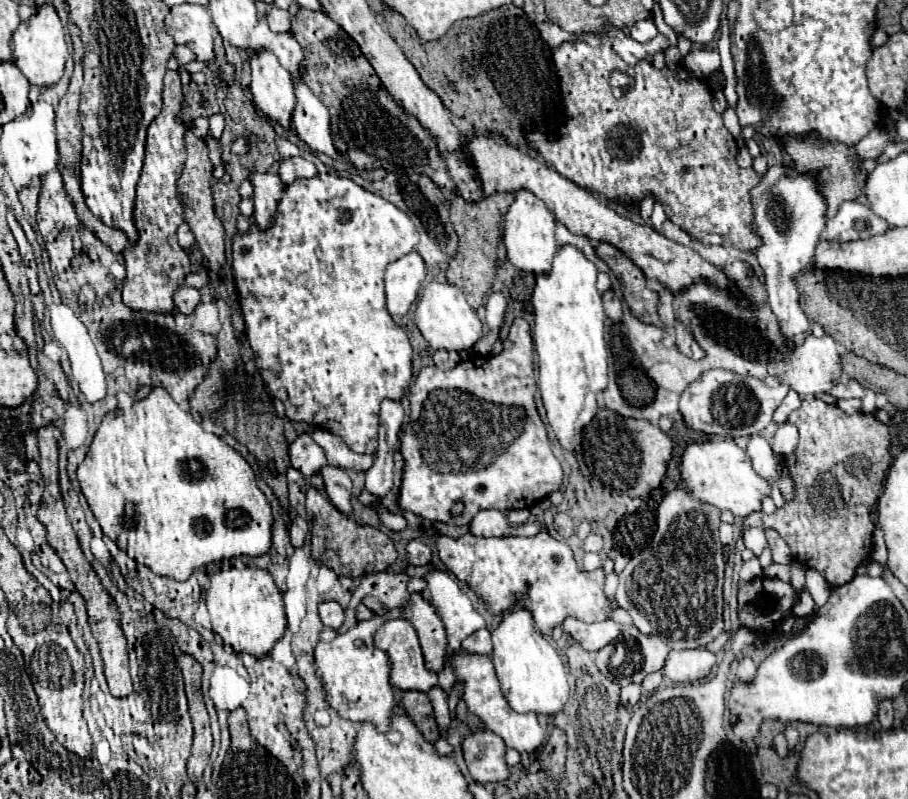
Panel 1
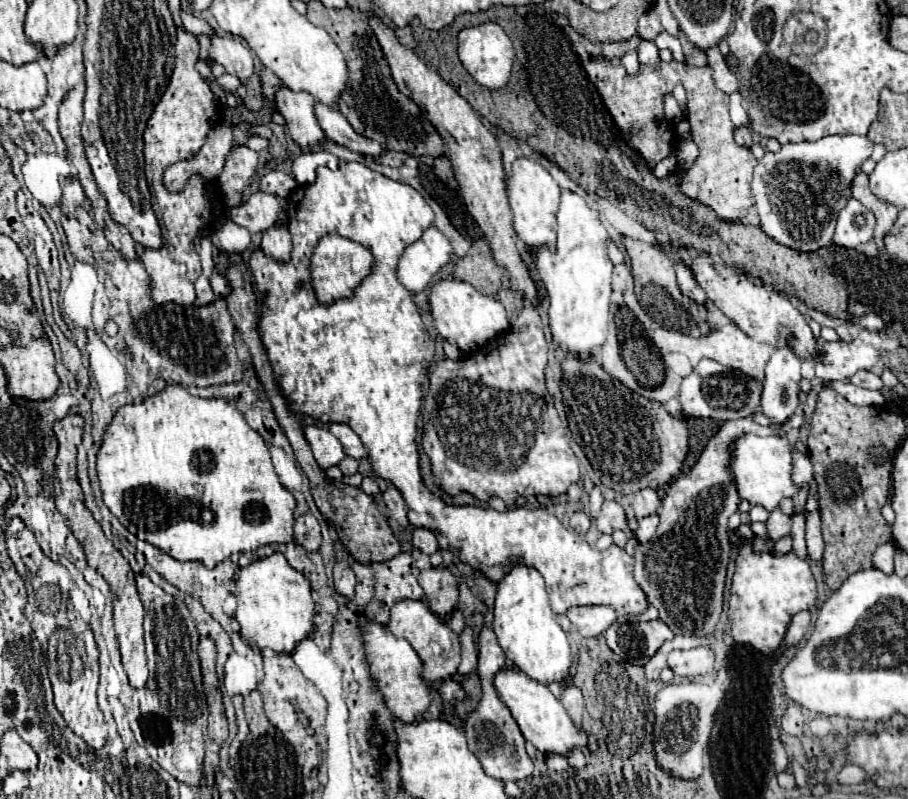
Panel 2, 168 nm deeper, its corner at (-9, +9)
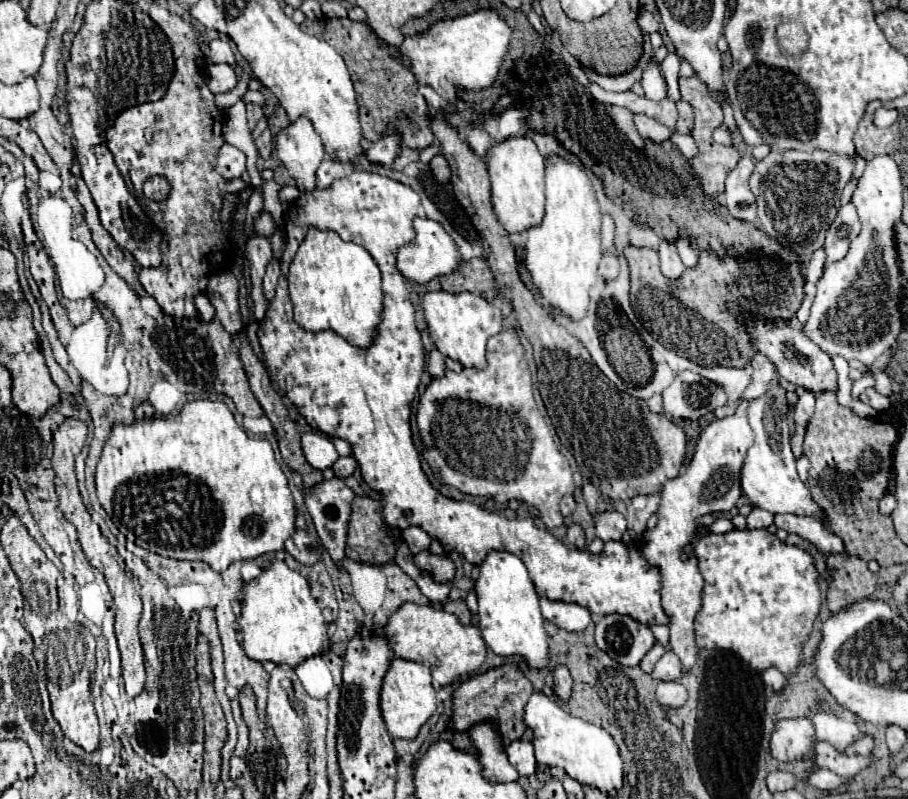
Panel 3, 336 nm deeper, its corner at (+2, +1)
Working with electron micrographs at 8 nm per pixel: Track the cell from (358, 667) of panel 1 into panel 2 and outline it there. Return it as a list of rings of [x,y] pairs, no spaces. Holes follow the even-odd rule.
[[[366,623],[362,627],[362,637],[366,645],[366,657],[370,663],[370,675],[378,681],[378,689],[382,691],[386,707],[402,723],[414,723],[416,717],[428,711],[432,703],[430,687],[422,677],[422,669],[424,669],[422,659],[406,639],[394,637],[386,627],[378,623]]]

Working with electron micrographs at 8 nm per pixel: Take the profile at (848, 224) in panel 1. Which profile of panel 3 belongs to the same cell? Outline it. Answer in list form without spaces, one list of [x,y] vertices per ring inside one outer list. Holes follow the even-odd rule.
[[[853,203],[843,205],[835,221],[829,225],[825,245],[823,245],[829,263],[835,263],[847,255],[849,243],[859,235],[859,229],[861,229],[861,223],[859,223]]]

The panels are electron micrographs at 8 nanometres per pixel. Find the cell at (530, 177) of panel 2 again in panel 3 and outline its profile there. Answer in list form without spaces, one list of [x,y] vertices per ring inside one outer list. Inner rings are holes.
[[[519,137],[497,143],[487,153],[487,167],[491,177],[493,209],[507,233],[523,233],[539,227],[545,215],[545,161],[531,139]]]

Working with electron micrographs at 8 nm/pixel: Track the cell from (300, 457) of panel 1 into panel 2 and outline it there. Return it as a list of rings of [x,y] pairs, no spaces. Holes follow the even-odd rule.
[[[316,425],[306,427],[306,439],[314,451],[314,457],[322,469],[338,465],[344,459],[342,443],[328,431]]]

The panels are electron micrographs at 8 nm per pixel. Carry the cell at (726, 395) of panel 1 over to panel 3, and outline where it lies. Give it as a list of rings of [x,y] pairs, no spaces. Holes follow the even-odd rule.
[[[683,371],[663,391],[665,415],[673,419],[697,421],[717,407],[727,405],[727,393],[721,385],[701,377],[695,371]]]

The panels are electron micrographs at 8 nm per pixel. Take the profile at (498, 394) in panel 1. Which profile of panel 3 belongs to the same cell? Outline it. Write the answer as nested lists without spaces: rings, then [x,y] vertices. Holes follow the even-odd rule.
[[[513,327],[503,329],[489,339],[485,369],[465,367],[461,373],[445,371],[443,377],[433,379],[427,385],[417,407],[417,427],[425,447],[425,461],[439,483],[451,485],[473,497],[491,497],[497,509],[505,509],[511,499],[525,501],[527,505],[539,509],[541,521],[547,525],[547,529],[563,525],[559,501],[563,495],[575,491],[573,471],[569,461],[557,449],[551,431],[535,405],[525,349]]]

